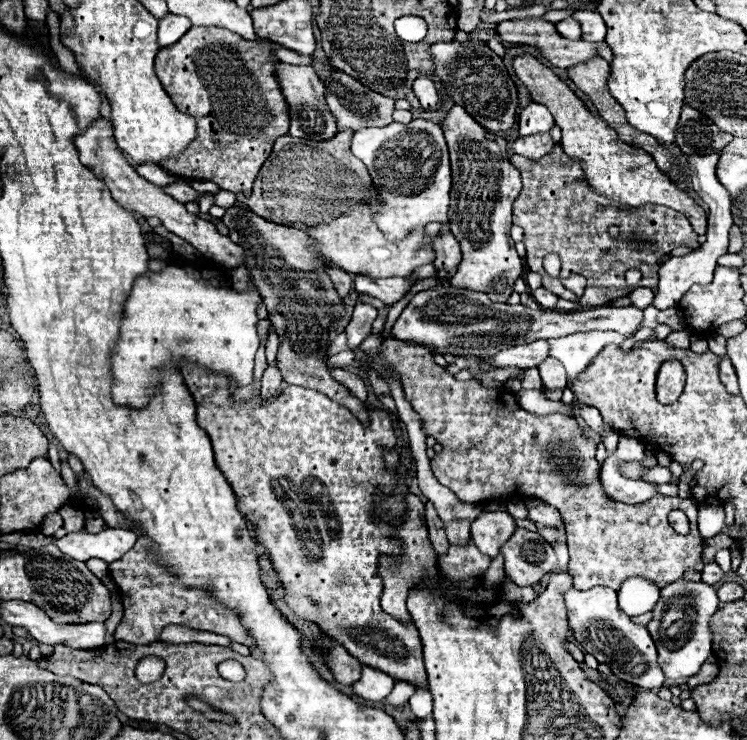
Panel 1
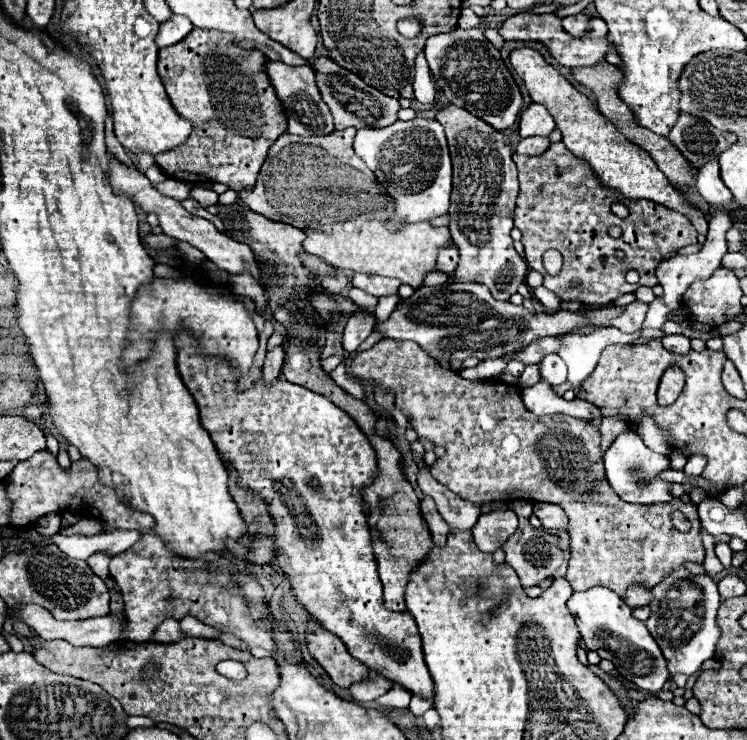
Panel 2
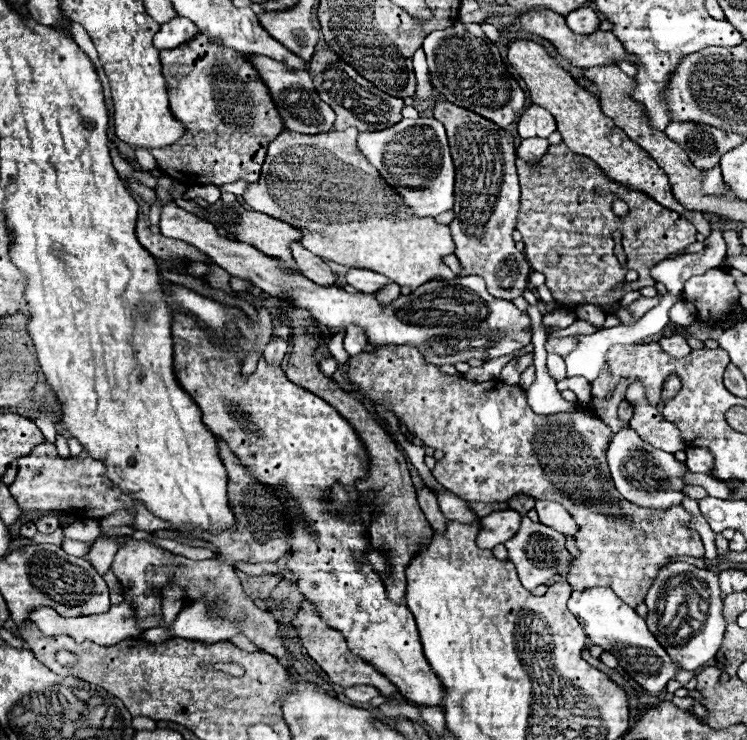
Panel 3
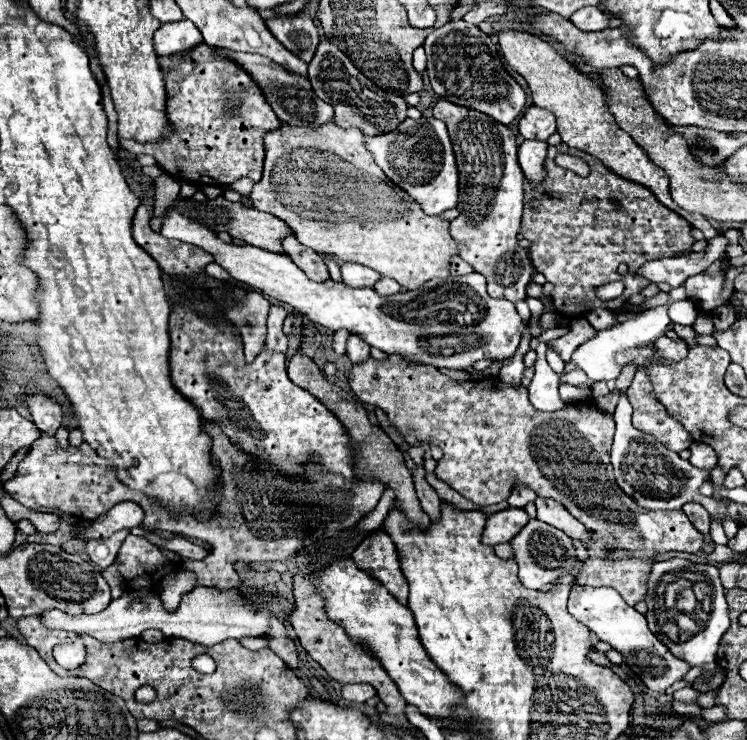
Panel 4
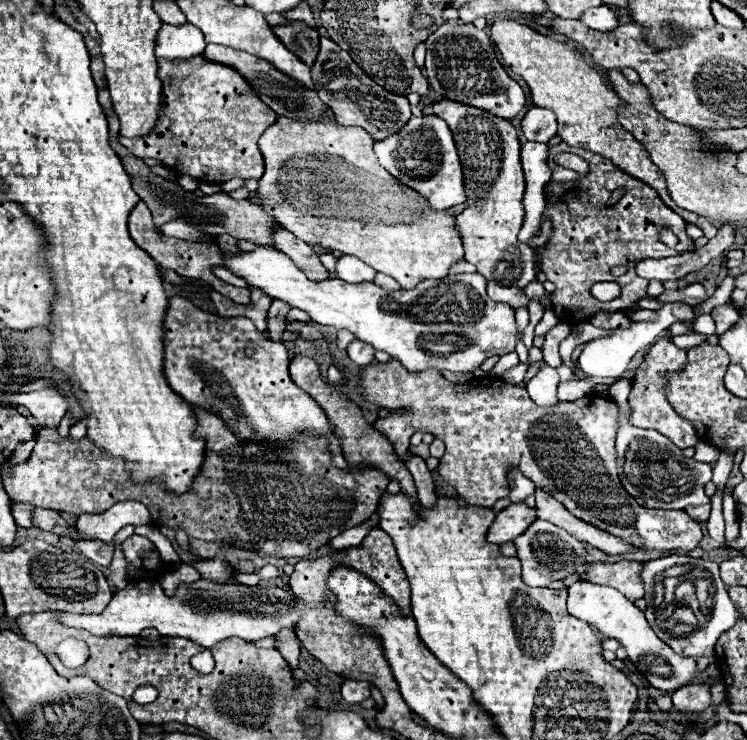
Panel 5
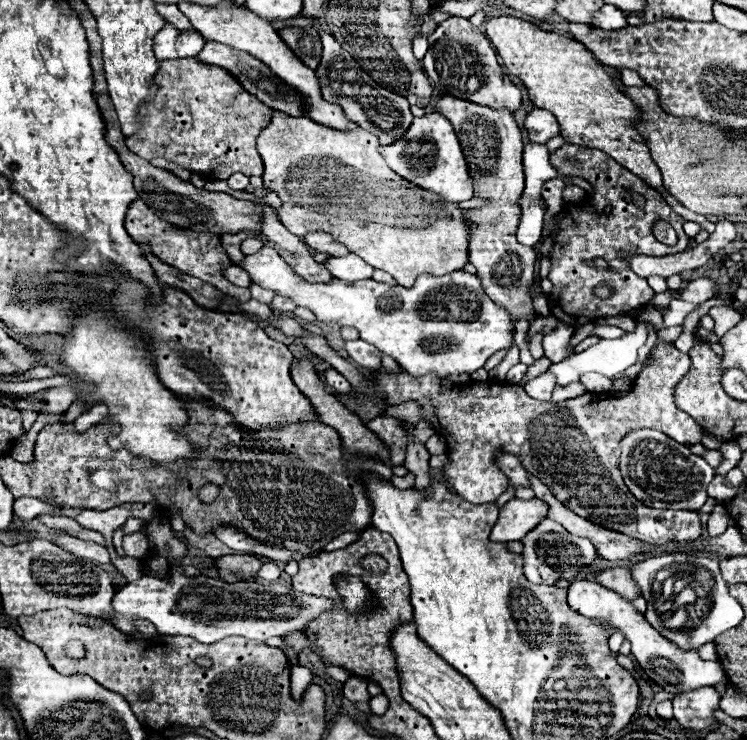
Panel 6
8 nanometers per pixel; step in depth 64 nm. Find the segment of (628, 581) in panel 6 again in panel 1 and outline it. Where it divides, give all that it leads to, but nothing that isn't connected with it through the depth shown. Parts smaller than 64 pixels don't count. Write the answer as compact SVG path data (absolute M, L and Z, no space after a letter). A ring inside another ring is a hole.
M386 338L380 346L376 358L364 356L360 368L364 372L374 370L380 378L386 376L386 368L402 384L406 400L412 404L416 414L422 420L422 430L426 436L436 438L442 444L442 451L431 459L431 470L440 484L456 492L462 502L482 502L500 496L522 496L536 498L546 504L552 504L562 512L565 523L567 547L569 551L570 578L576 590L588 590L592 586L606 586L620 590L622 582L628 576L642 576L652 580L656 586L664 586L682 578L686 570L702 570L702 552L705 541L698 534L698 504L690 498L678 496L658 496L644 504L622 504L606 496L600 482L600 464L596 460L596 442L594 438L584 436L584 428L578 422L564 414L554 416L534 416L520 408L516 396L502 388L484 388L476 380L460 382L444 368L440 368L432 352L424 346L412 346L394 338ZM670 510L686 512L690 520L690 534L676 534L668 522Z

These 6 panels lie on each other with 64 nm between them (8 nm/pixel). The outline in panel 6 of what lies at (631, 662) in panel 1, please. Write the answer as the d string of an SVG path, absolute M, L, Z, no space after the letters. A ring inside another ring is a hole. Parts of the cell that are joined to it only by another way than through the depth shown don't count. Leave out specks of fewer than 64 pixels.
M574 580L568 588L568 604L572 610L590 616L606 626L612 626L620 630L630 642L632 642L632 656L638 660L638 664L644 668L644 672L666 692L682 694L690 690L698 690L704 686L716 686L718 682L728 682L728 676L720 662L702 660L698 650L682 650L674 642L666 640L658 630L654 630L642 614L634 610L634 606L628 600L622 600L616 592L590 582L590 580Z

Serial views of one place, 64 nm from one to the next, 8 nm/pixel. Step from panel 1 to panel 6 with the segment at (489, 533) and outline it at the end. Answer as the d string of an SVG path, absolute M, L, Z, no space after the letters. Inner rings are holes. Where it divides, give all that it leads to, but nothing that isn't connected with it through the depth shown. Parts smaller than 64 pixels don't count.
M512 498L510 502L506 502L500 508L500 516L492 528L490 540L494 540L494 542L522 540L546 516L548 516L548 504L546 502L542 502L538 498L530 498L530 500Z

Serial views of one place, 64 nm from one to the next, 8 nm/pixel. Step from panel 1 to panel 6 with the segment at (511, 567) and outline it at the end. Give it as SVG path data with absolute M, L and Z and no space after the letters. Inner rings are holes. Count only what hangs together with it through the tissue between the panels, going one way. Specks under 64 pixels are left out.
M544 520L544 524L538 524L534 532L528 532L522 538L524 544L524 574L532 584L556 584L560 580L572 580L578 572L582 572L584 566L590 566L596 560L596 548L590 540L574 536L566 532L558 522Z

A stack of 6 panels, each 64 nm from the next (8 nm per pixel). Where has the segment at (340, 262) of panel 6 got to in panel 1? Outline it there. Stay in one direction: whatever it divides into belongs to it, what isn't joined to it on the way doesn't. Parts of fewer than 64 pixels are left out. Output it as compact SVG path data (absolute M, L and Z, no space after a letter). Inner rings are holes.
M416 268L414 276L410 278L368 278L358 274L354 278L354 290L370 294L382 300L384 304L394 304L412 288L414 282L422 278L432 278L432 276L436 276L434 268Z

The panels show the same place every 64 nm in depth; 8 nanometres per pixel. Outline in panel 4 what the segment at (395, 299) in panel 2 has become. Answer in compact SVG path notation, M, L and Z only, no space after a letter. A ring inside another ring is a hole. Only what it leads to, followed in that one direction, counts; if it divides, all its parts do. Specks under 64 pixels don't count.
M382 276L382 278L374 284L374 288L376 288L376 292L378 292L378 294L382 294L382 296L396 294L396 292L400 292L400 290L402 290L402 286L400 286L396 280L390 280L390 278L386 278L386 276Z

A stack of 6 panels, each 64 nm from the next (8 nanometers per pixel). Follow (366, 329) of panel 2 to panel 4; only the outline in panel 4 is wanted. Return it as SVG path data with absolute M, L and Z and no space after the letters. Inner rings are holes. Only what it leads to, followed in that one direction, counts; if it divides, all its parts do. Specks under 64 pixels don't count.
M350 336L346 344L346 354L354 364L360 364L370 358L370 346L364 340L358 340L358 336Z

